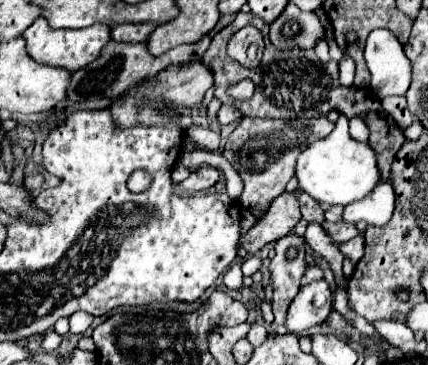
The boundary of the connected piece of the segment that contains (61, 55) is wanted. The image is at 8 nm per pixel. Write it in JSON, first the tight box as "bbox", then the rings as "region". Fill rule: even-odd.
{"bbox":[22,16,112,72],"region":[[[42,16],[38,20],[34,20],[34,24],[30,28],[26,28],[26,32],[22,36],[26,36],[26,44],[28,44],[28,54],[44,64],[54,64],[54,66],[62,66],[70,72],[76,72],[84,66],[88,66],[92,60],[96,60],[100,56],[100,50],[110,42],[110,32],[112,28],[106,28],[106,24],[92,24],[90,28],[50,28],[46,24],[46,20],[42,20]]]}

